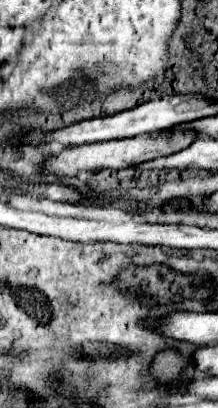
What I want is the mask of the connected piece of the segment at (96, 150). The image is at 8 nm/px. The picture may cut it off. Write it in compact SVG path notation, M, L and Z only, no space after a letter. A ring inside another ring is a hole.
M166 130L166 132L154 132L154 134L142 134L134 138L124 138L124 140L108 140L108 142L96 142L96 144L82 144L82 146L72 146L64 148L58 156L52 156L44 168L48 172L60 174L60 176L76 176L82 170L98 170L98 168L126 168L126 166L138 166L142 162L162 158L176 154L184 148L188 148L194 140L198 140L200 134L196 130Z

